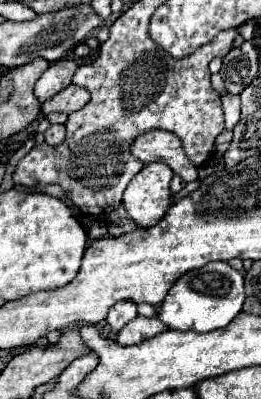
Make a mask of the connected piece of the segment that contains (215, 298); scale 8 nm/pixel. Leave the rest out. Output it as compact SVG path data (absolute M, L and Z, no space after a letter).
M213 261L173 281L169 293L159 305L157 317L167 329L207 333L229 325L241 311L243 299L243 275L225 261Z

